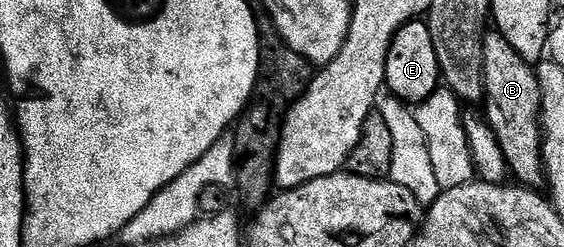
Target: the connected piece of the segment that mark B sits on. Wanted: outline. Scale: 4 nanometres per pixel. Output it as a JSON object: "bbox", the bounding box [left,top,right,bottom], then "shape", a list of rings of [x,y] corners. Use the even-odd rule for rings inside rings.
{"bbox":[483,29,546,189],"shape":[[[496,29],[483,41],[483,81],[483,115],[499,141],[499,149],[503,149],[510,176],[530,189],[540,188],[546,182],[545,158],[541,156],[541,86],[536,70]]]}

